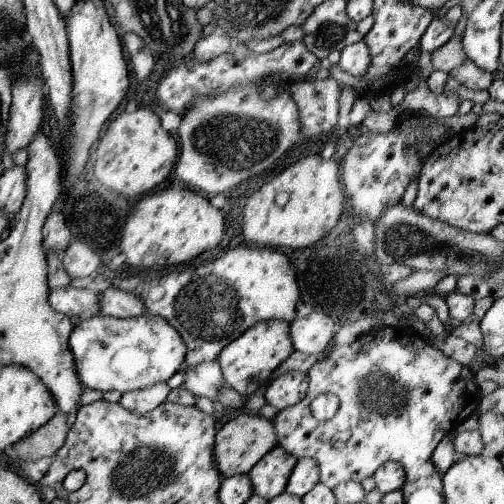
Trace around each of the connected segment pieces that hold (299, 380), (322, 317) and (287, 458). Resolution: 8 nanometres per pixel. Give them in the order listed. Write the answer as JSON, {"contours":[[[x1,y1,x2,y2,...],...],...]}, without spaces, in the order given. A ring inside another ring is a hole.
{"contours":[[[288,371,273,379,265,388,263,396,279,411,298,404,307,393,309,376,304,371]],[[311,312,304,318,295,318,290,323,290,338,295,351,309,355,324,355,332,346,338,330,332,318,322,312]],[[277,444,248,472,254,493,263,496,268,501,282,494,286,490,288,478,296,462,298,462,296,456,288,454]]]}

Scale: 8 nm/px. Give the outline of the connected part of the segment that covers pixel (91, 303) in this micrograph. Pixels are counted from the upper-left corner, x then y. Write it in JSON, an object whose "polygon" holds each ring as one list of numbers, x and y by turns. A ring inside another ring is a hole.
{"polygon":[[54,288,49,290,48,302,56,312,69,316,87,319,100,313,100,292,92,289]]}

